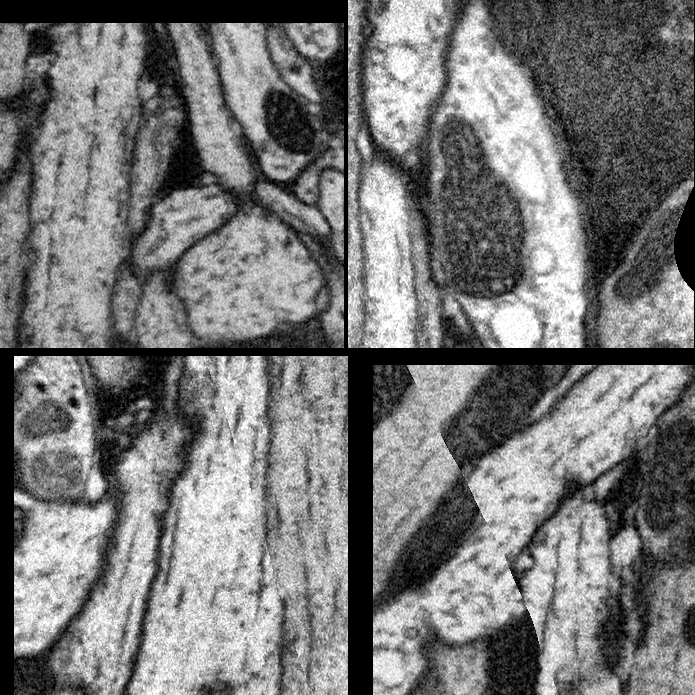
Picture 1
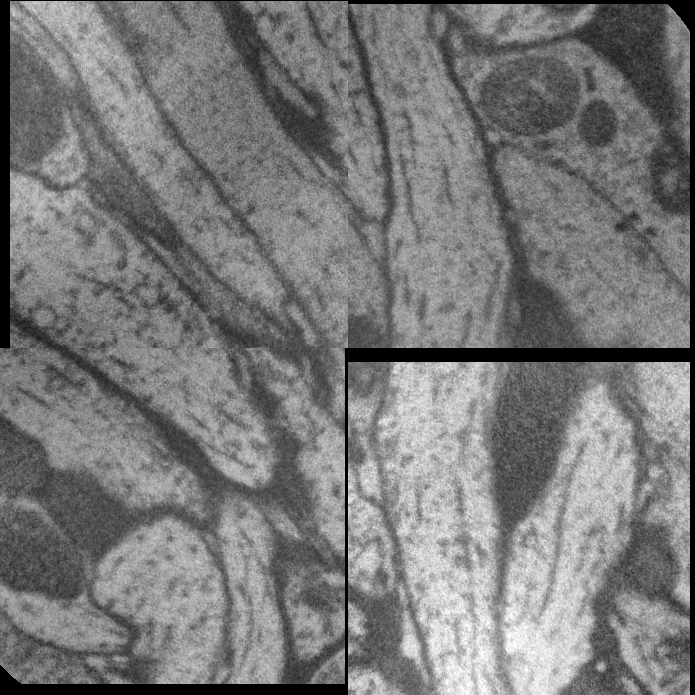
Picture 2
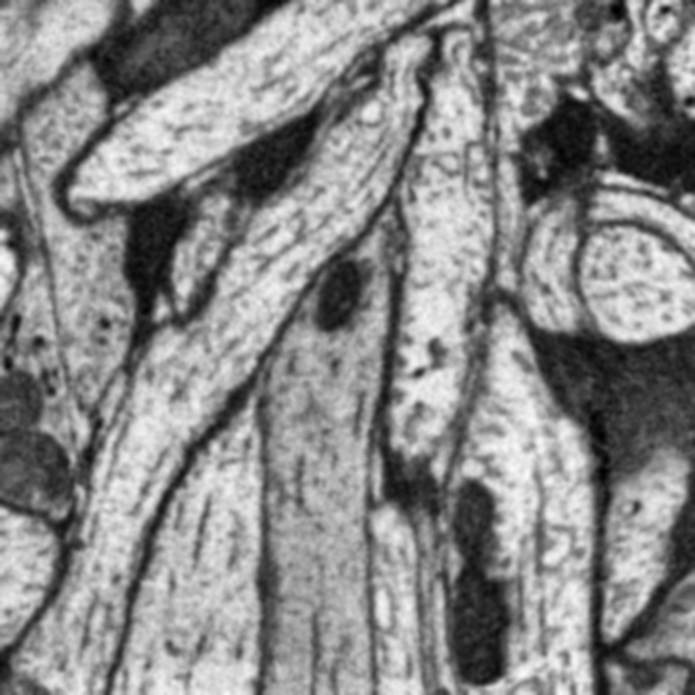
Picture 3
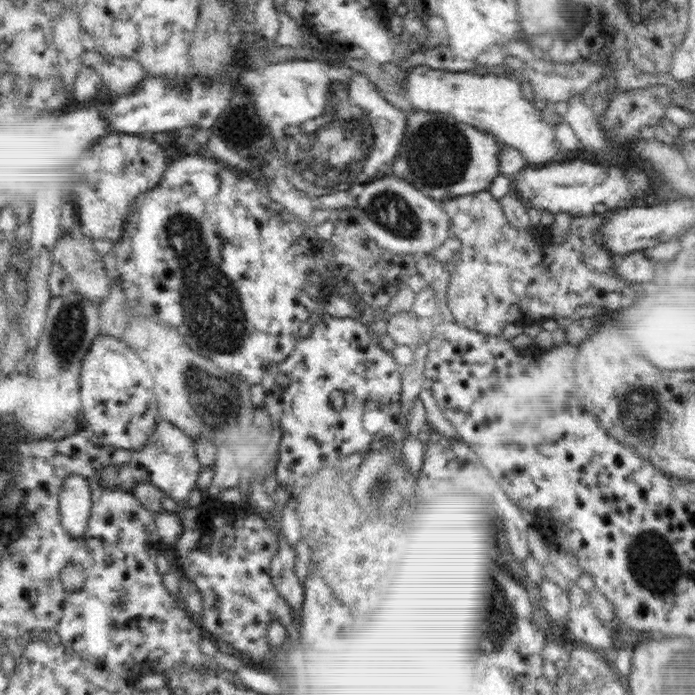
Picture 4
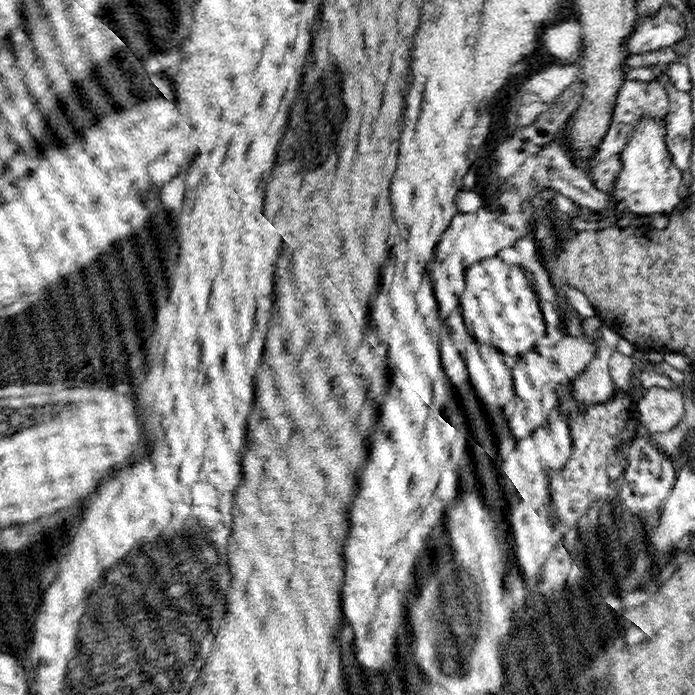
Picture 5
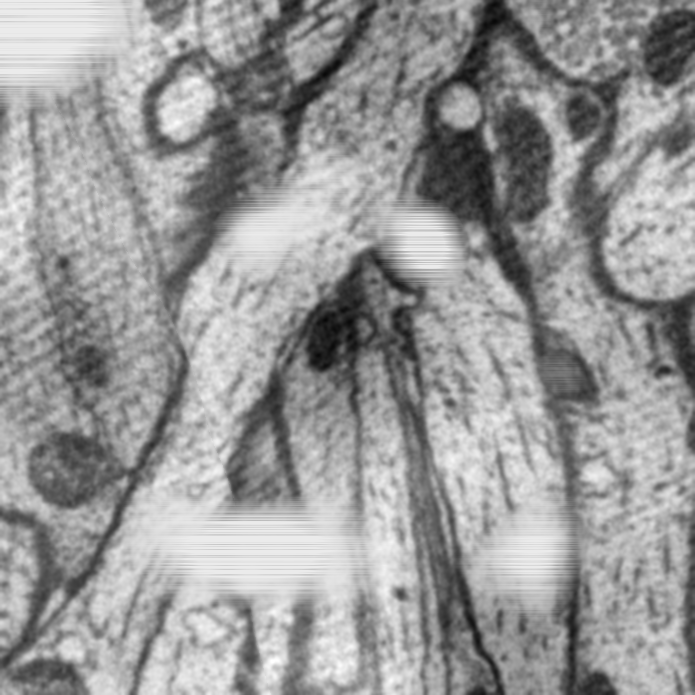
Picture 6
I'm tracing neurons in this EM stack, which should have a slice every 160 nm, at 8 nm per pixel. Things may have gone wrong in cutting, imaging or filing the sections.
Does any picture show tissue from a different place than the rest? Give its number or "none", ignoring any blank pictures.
4

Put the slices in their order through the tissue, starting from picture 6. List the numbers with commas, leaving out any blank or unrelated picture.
6, 2, 3, 1, 5

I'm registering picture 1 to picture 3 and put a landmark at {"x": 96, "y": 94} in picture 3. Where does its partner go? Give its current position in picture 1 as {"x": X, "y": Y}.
{"x": 465, "y": 450}

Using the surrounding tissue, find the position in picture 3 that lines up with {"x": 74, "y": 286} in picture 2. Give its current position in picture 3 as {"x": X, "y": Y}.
{"x": 526, "y": 591}

